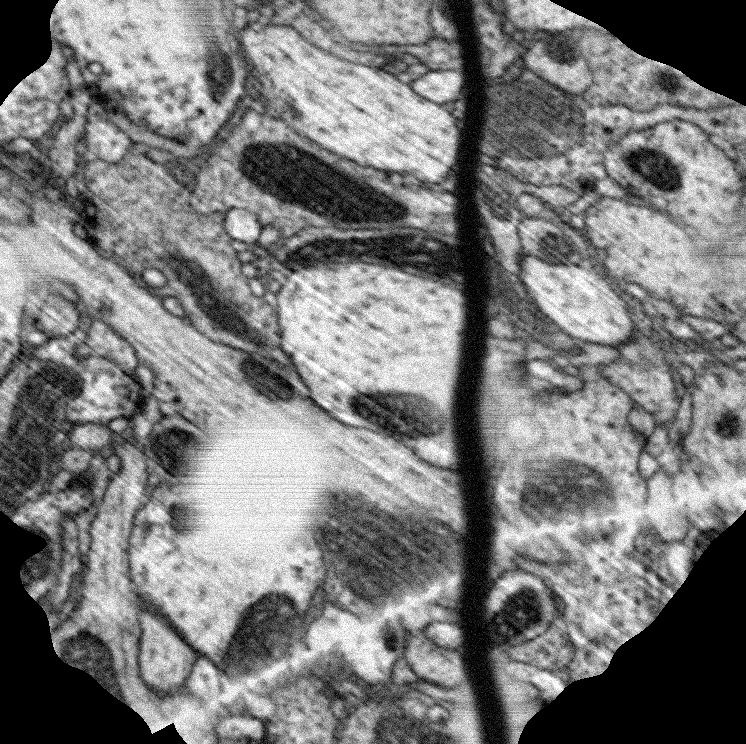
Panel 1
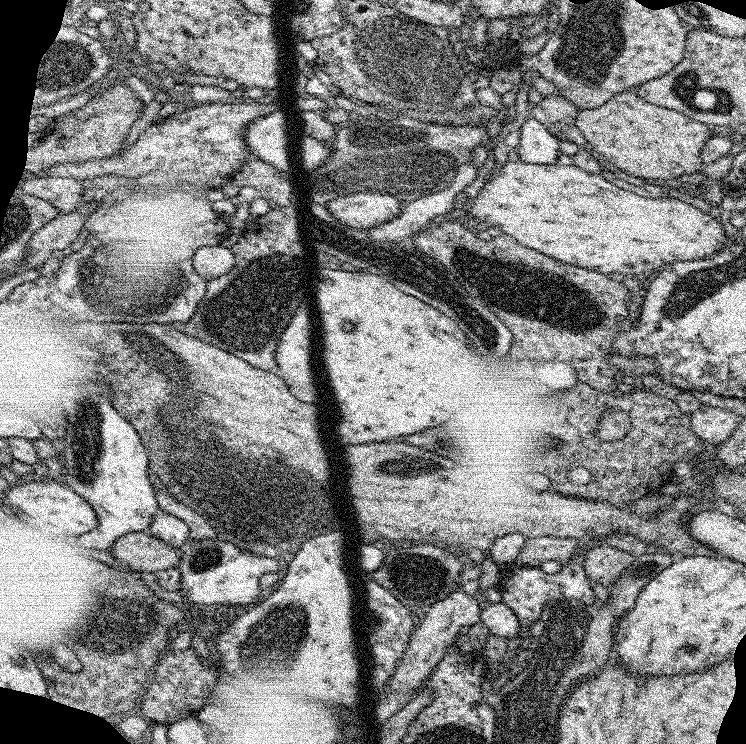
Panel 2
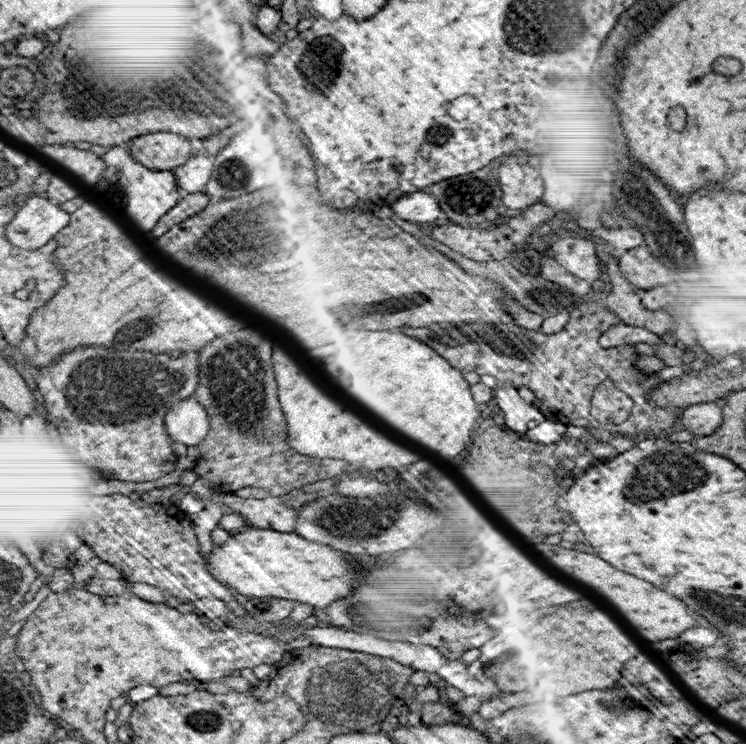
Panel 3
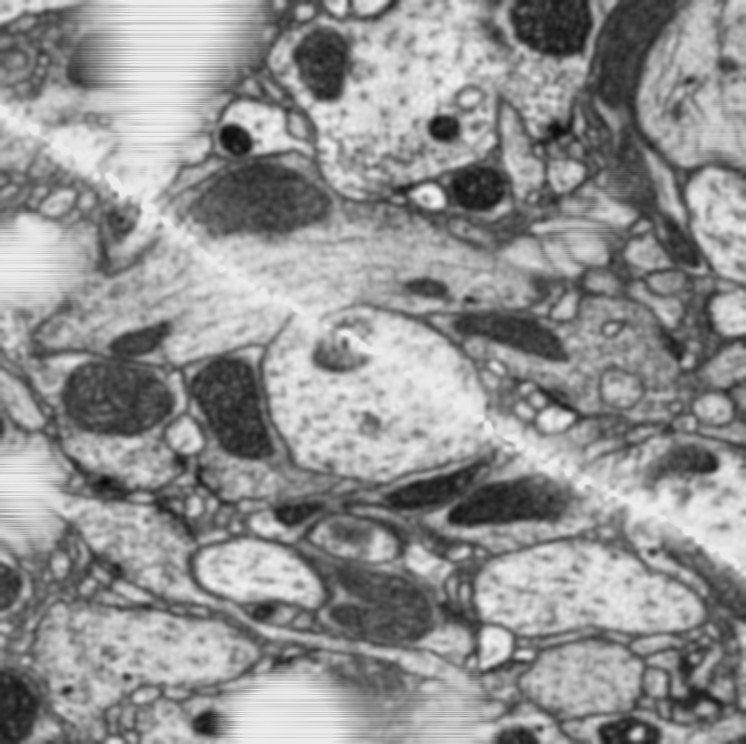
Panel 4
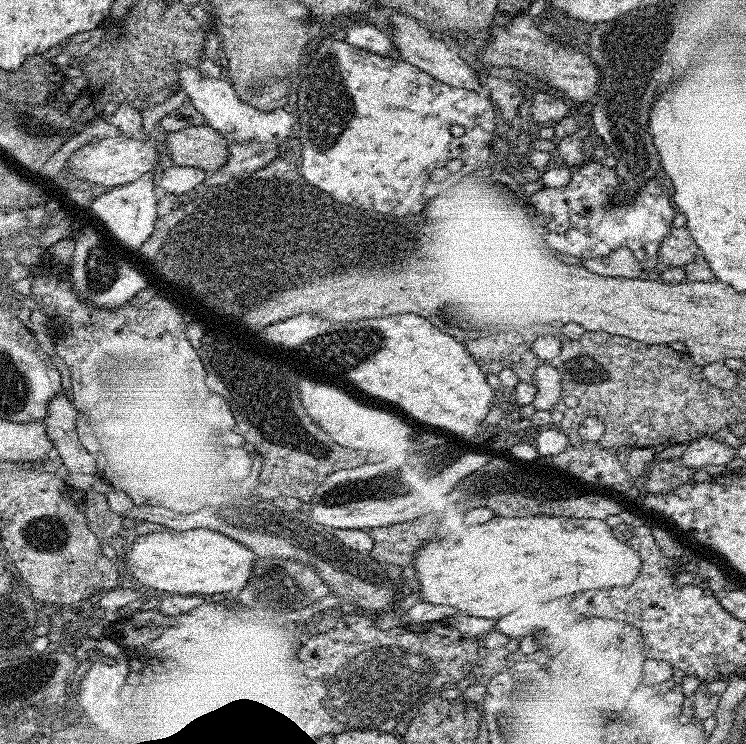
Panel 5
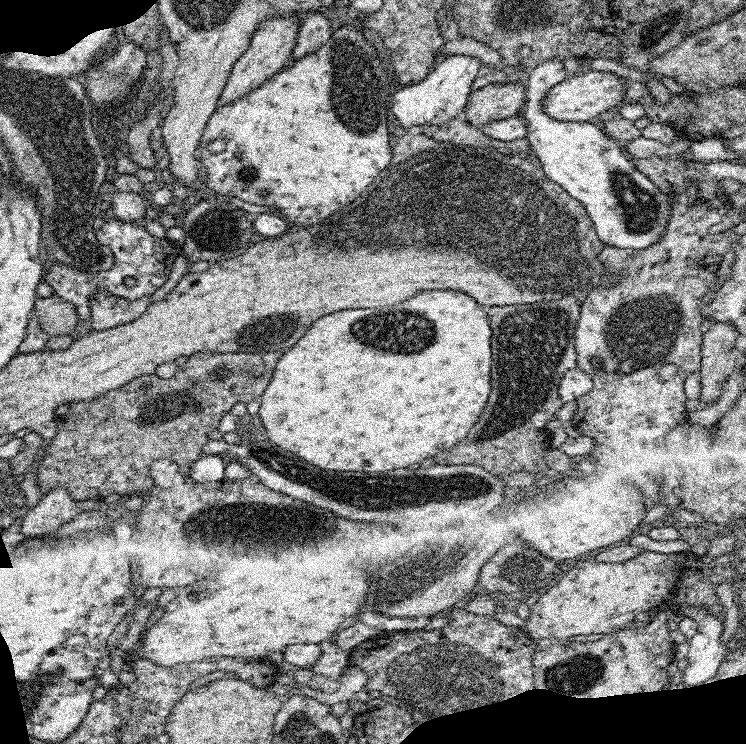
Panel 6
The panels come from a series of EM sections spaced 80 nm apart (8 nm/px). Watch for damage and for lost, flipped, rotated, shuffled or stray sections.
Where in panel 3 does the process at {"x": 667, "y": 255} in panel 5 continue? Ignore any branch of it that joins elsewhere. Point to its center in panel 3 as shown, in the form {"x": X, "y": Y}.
{"x": 640, "y": 267}

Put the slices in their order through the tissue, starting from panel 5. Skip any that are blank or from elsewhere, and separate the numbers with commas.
5, 6, 1, 2, 4, 3

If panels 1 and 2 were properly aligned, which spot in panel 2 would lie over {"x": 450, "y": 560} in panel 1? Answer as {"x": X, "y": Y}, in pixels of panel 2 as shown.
{"x": 227, "y": 459}

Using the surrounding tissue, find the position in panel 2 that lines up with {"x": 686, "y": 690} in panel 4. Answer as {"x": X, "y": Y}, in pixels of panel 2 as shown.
{"x": 743, "y": 155}

